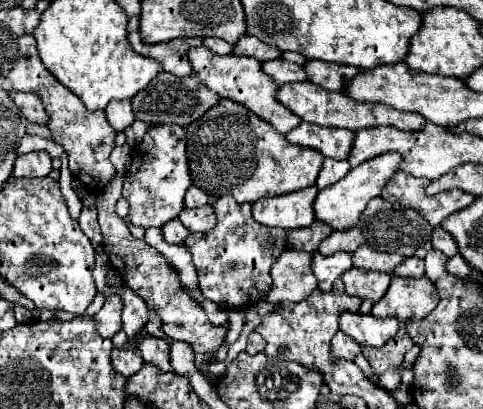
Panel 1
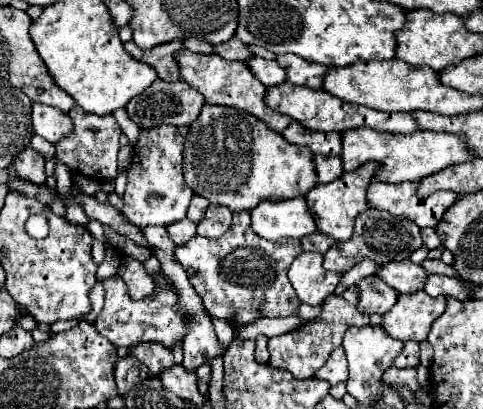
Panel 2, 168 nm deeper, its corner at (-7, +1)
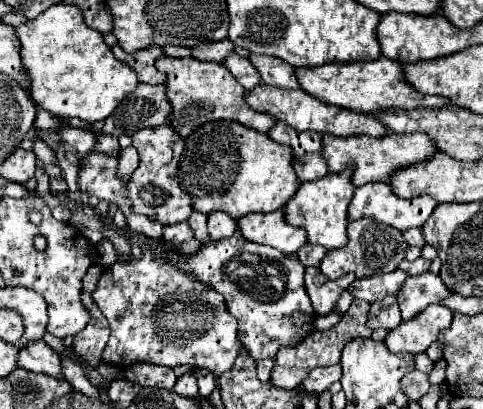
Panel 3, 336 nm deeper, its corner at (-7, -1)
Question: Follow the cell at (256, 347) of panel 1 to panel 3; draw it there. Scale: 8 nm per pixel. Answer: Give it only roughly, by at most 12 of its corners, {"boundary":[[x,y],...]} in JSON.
{"boundary":[[272,358],[256,362],[256,372],[262,382],[270,380],[270,372],[274,368]]}

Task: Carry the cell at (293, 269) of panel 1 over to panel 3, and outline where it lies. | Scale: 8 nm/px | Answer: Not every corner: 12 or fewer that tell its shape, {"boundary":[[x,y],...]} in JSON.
{"boundary":[[306,268],[304,282],[316,314],[328,314],[356,276],[328,280]]}

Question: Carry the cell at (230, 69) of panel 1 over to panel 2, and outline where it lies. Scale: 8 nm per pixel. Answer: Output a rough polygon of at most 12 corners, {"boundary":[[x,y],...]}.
{"boundary":[[184,48],[180,78],[204,104],[244,110],[282,132],[292,122],[264,106],[244,62]]}

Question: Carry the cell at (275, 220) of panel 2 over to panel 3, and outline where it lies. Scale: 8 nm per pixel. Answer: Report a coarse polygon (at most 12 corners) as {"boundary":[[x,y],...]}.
{"boundary":[[284,210],[246,214],[238,228],[246,240],[296,252],[308,242]]}

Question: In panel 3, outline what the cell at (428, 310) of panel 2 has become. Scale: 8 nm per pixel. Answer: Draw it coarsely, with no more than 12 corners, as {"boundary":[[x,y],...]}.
{"boundary":[[430,304],[416,320],[388,330],[390,352],[420,354],[452,322],[452,310]]}

